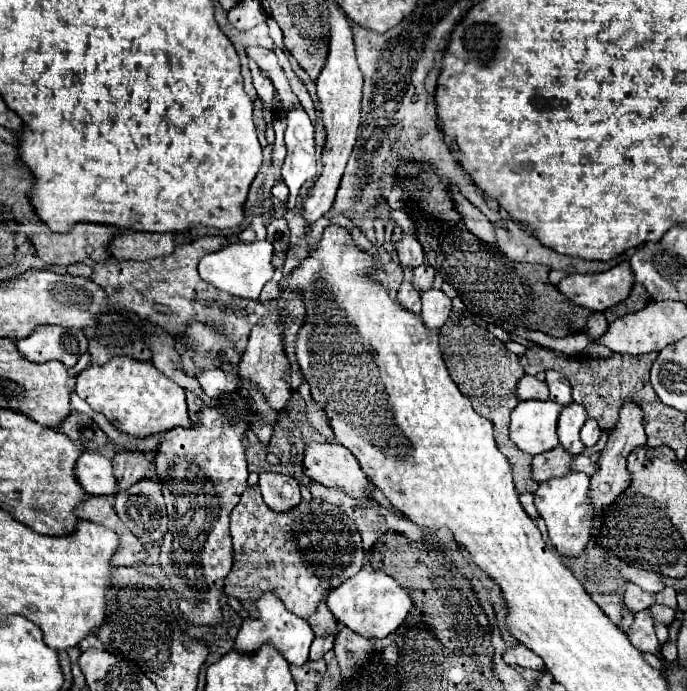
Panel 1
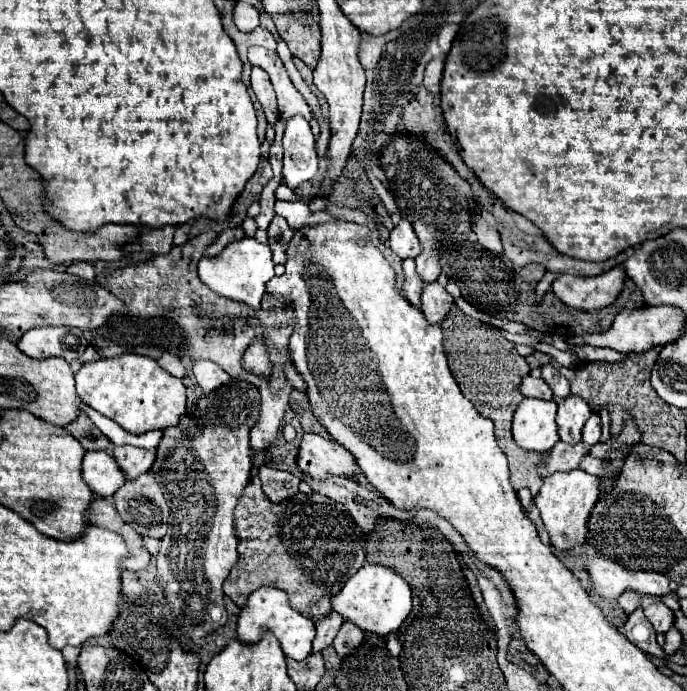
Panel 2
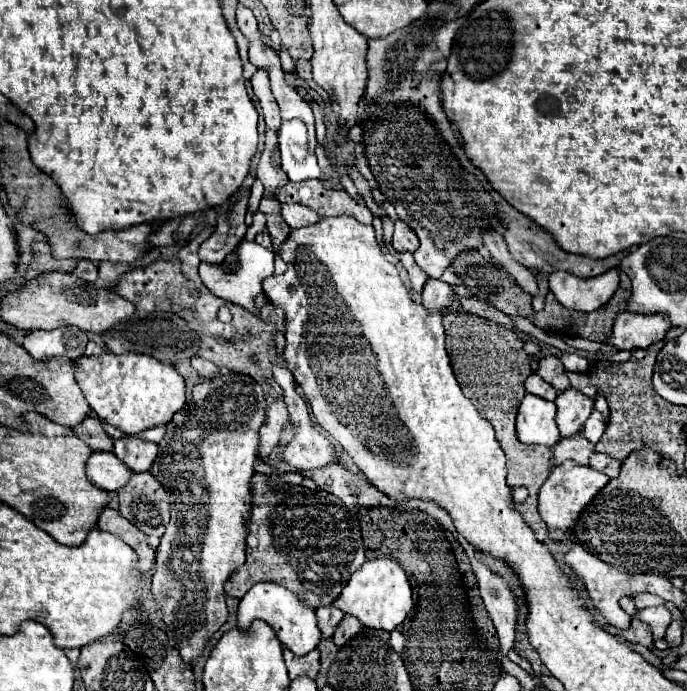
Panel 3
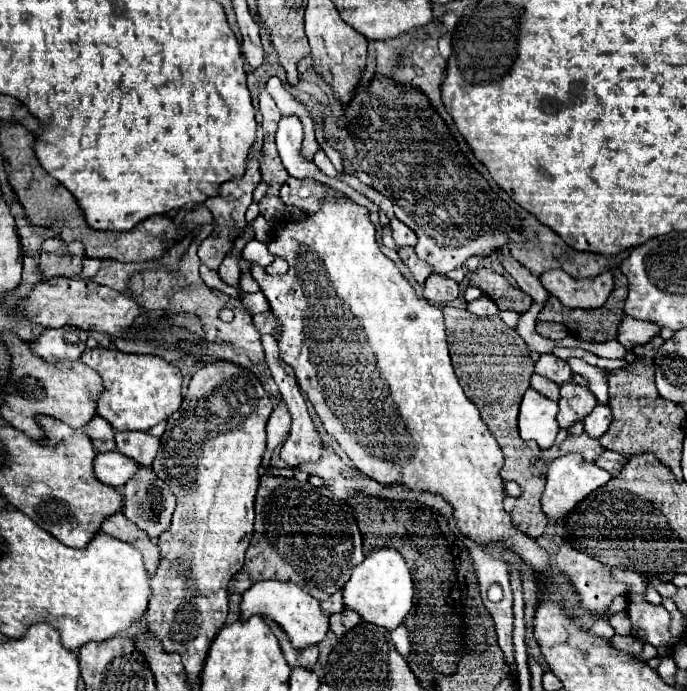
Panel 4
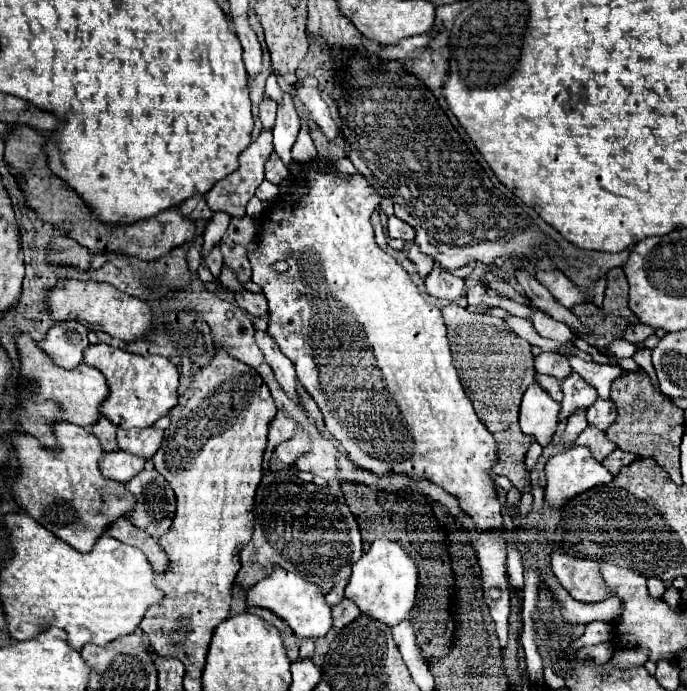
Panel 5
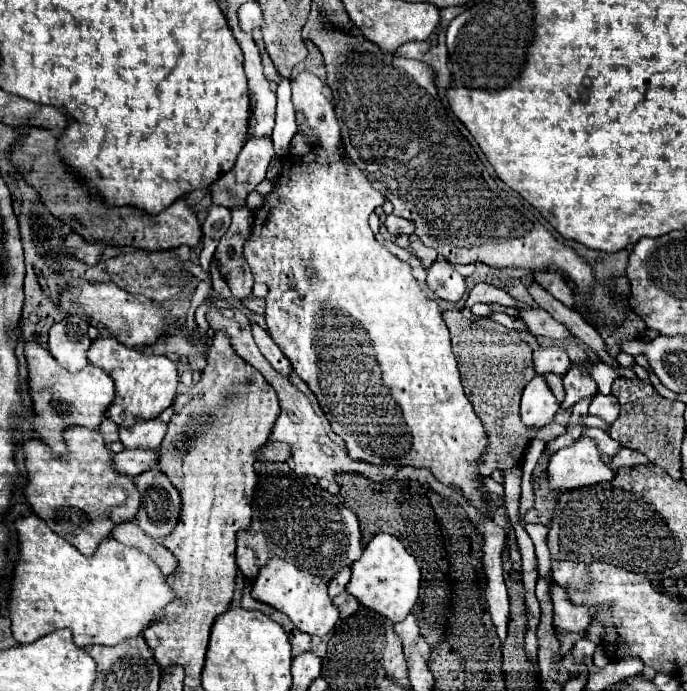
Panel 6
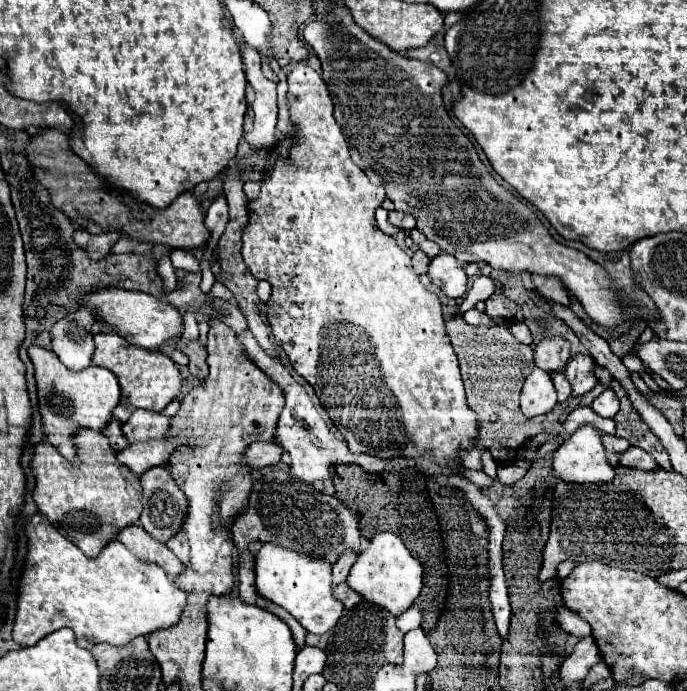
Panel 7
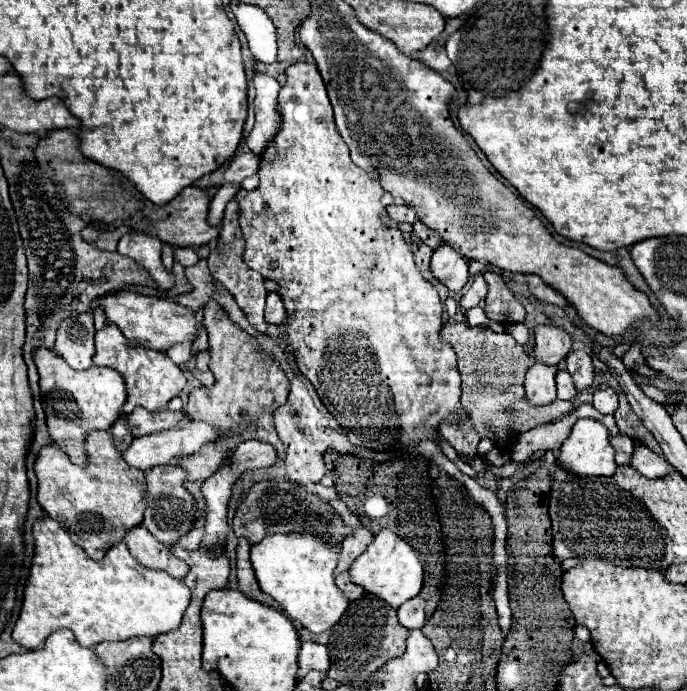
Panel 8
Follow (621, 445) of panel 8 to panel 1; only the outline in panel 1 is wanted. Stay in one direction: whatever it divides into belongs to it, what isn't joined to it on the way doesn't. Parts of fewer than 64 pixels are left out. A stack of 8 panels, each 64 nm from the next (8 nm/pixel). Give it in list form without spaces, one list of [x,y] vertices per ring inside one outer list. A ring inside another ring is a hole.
[[[562,446],[546,454],[538,454],[532,460],[532,480],[542,484],[544,480],[566,476],[570,472],[570,462],[572,462],[572,456],[568,456],[568,452],[564,452]]]

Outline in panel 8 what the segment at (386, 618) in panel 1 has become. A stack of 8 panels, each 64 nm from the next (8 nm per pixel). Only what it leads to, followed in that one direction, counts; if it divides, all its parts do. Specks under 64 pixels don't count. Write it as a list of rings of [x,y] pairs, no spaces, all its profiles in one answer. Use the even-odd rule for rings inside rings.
[[[380,530],[370,542],[370,546],[350,566],[350,580],[362,586],[368,594],[384,600],[394,610],[398,610],[406,600],[420,594],[424,568],[416,552],[398,534],[394,534],[392,530]]]

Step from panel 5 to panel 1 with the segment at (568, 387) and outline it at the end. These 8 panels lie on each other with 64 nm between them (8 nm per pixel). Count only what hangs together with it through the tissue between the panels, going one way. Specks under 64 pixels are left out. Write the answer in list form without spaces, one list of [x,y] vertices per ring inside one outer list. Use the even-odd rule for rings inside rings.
[[[572,402],[568,408],[562,408],[560,420],[558,420],[558,440],[560,446],[566,448],[572,456],[582,454],[584,444],[580,440],[580,428],[586,422],[586,412],[580,408],[580,404]]]

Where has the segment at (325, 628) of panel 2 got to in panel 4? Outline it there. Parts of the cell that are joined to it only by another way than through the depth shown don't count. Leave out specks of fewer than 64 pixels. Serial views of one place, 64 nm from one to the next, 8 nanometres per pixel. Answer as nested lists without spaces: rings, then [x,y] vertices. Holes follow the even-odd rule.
[[[342,592],[332,594],[326,602],[322,602],[322,608],[324,608],[324,612],[328,612],[328,616],[342,612],[342,610],[344,610],[344,604],[342,604]]]

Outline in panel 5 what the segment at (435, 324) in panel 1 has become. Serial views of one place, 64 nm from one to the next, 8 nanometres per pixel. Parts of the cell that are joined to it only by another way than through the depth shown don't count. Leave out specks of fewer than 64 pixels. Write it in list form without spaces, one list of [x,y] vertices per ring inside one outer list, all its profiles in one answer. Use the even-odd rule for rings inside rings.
[[[434,266],[428,278],[424,280],[426,292],[434,298],[456,302],[464,294],[464,280],[452,276],[450,272],[442,270],[440,266]]]

